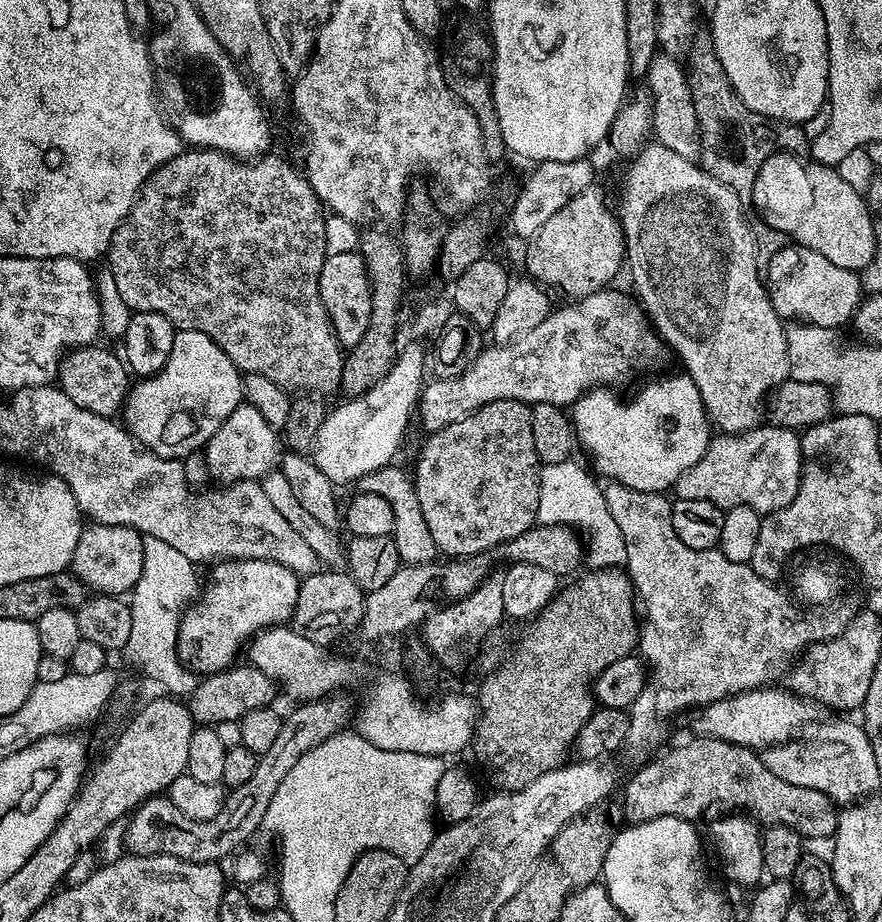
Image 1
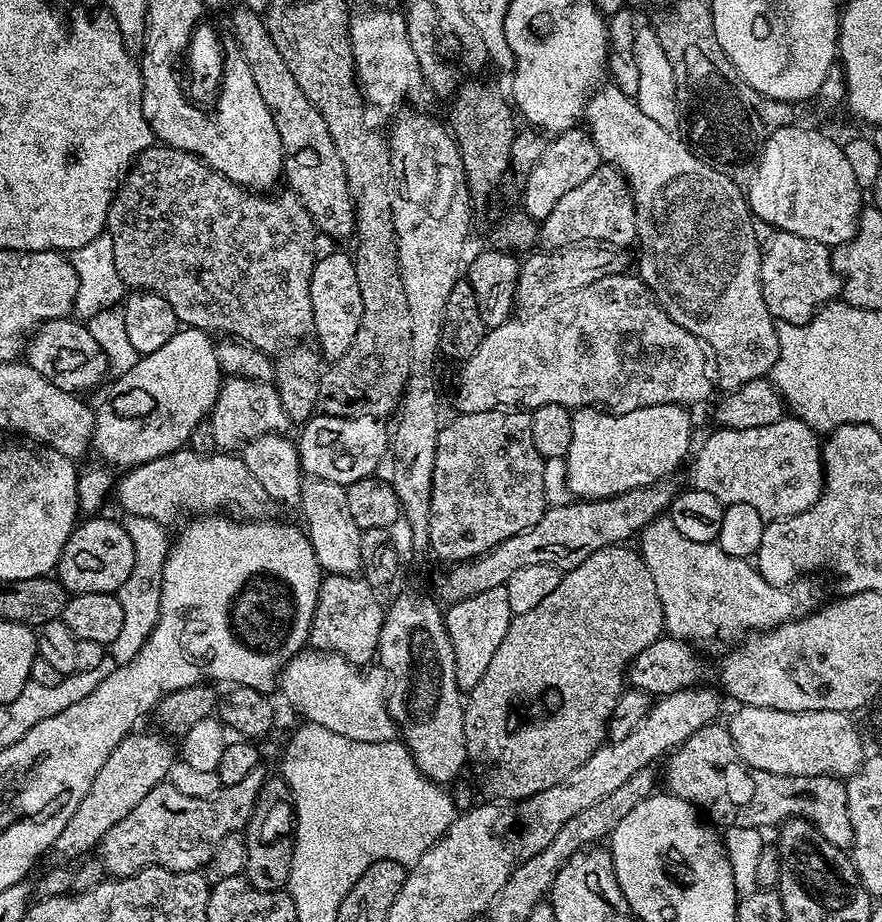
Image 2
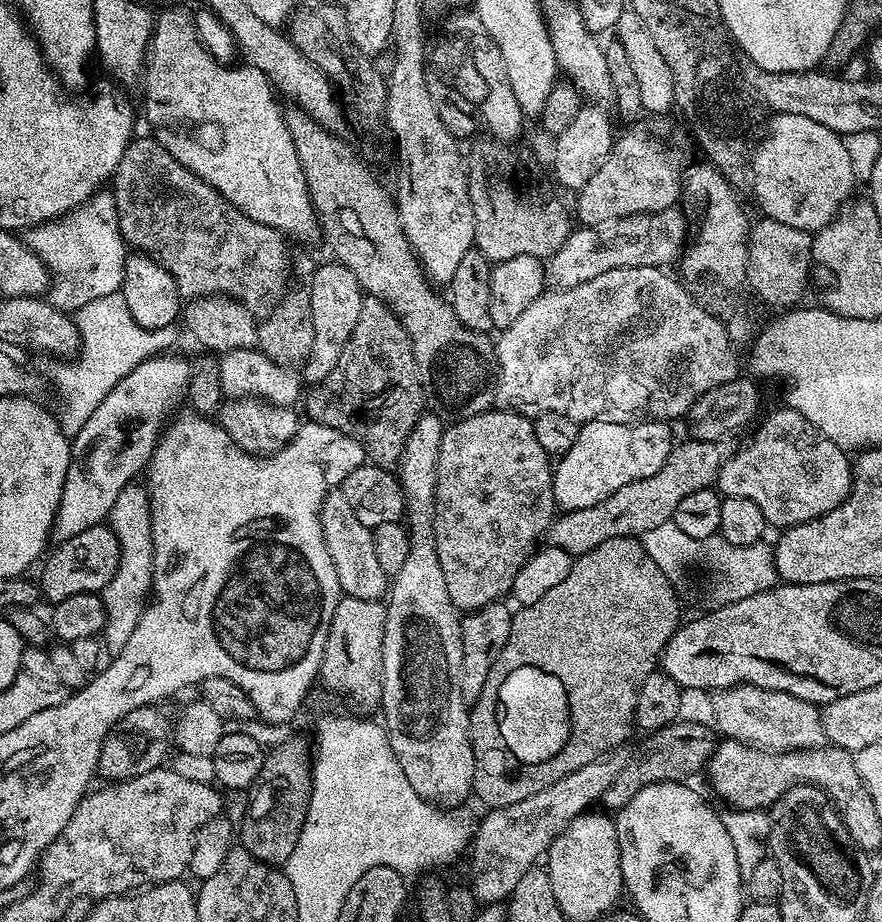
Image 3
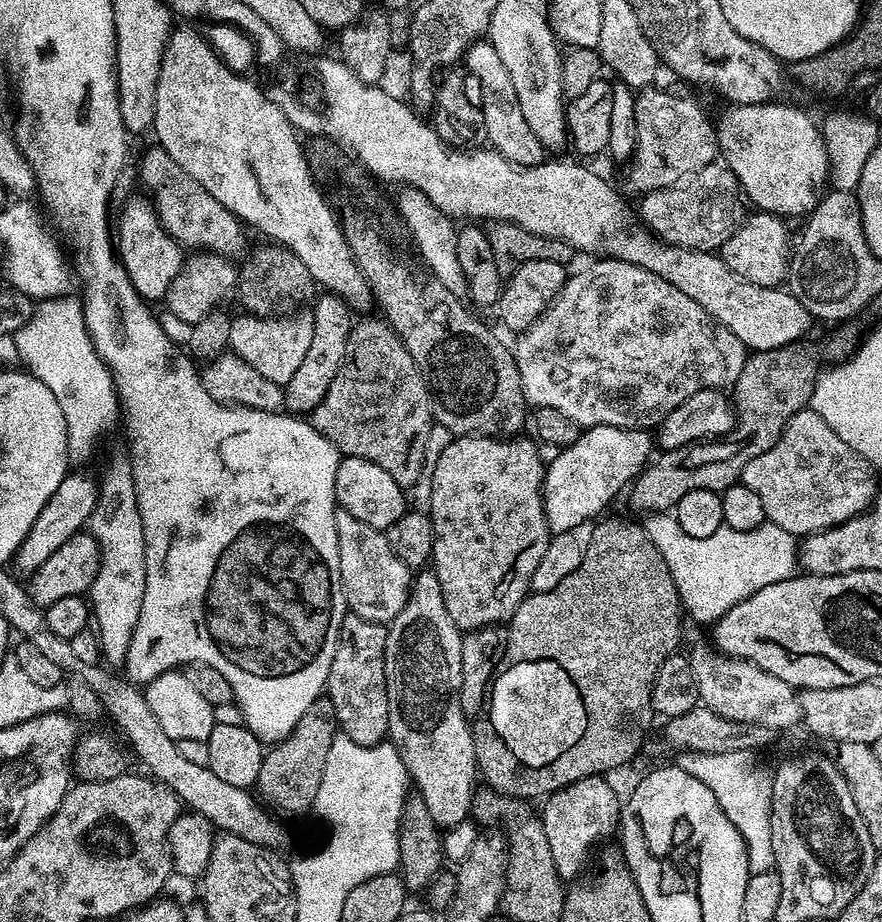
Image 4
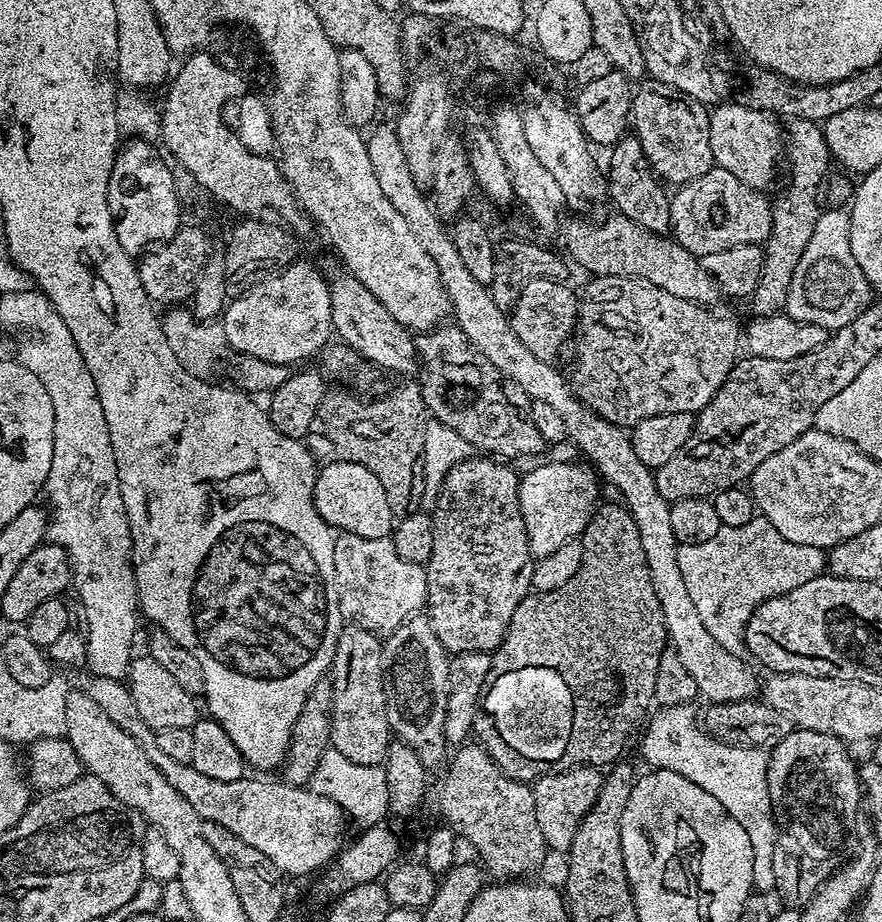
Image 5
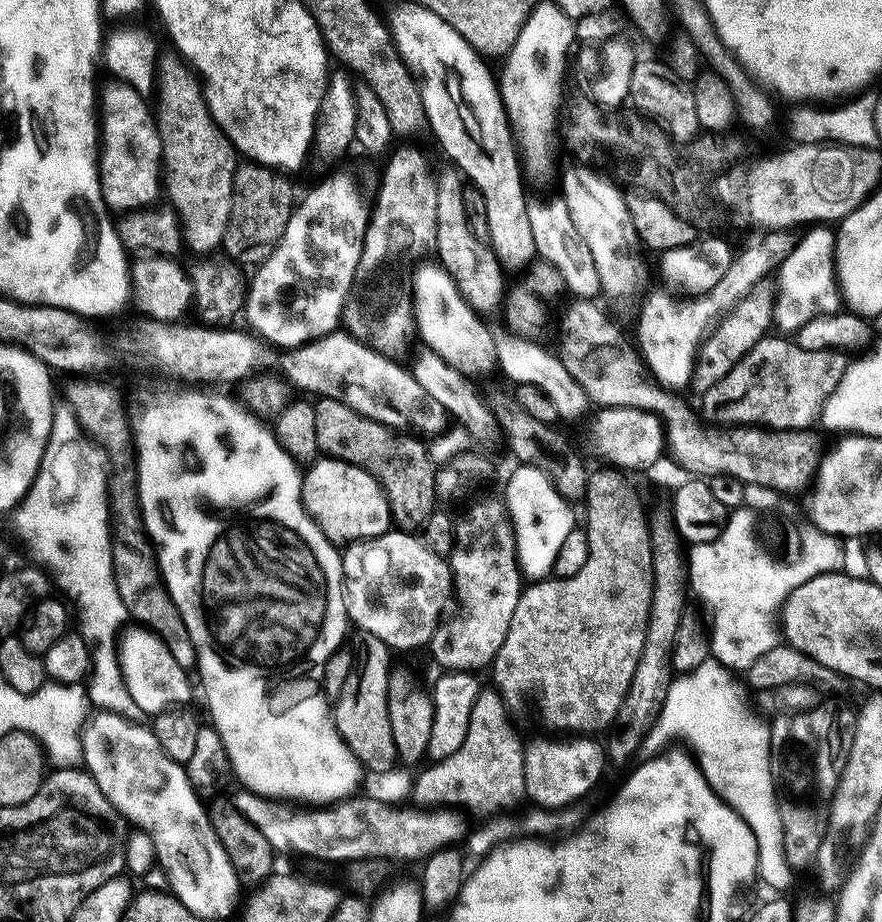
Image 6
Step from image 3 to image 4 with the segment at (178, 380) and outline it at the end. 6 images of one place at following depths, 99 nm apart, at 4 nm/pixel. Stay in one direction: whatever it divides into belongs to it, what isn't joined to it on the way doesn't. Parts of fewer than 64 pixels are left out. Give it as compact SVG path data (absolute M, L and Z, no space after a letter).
M76 470L69 471L62 486L54 490L50 502L42 506L42 514L38 514L30 534L26 534L22 546L16 552L14 564L25 568L25 573L35 572L38 566L42 566L42 562L46 562L46 558L50 558L50 554L54 554L54 550L58 550L58 546L62 546L75 532L81 531L87 525L88 519L92 517L97 495L98 484L95 479L91 480Z

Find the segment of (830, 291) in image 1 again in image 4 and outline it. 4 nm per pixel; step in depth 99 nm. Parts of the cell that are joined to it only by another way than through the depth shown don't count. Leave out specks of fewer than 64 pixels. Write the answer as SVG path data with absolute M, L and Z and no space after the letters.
M753 211L753 216L743 221L731 238L718 249L718 255L746 282L776 290L788 279L788 270L792 263L794 240L788 237L788 228L783 219L771 216L768 212Z

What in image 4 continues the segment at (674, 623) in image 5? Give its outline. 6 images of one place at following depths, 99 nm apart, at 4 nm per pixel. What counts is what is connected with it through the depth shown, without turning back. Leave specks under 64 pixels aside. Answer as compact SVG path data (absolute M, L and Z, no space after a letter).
M696 648L690 652L700 704L703 707L714 710L714 714L722 714L722 718L730 718L734 722L757 724L777 730L792 728L801 723L797 689L782 682L782 678L774 678L774 674L754 666L748 660L725 656L709 648Z

